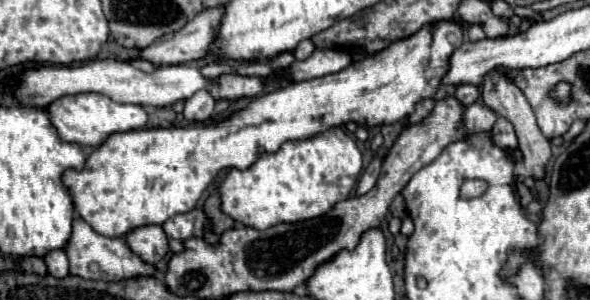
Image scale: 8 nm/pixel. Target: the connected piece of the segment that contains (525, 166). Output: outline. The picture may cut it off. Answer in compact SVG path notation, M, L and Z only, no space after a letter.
M491 73L491 75L485 77L485 81L483 81L483 85L481 85L481 95L483 95L485 105L491 107L497 115L501 115L501 117L505 117L507 121L511 121L511 125L513 125L513 129L515 129L515 133L517 133L519 151L522 159L515 163L516 180L519 181L519 179L517 179L519 167L521 167L521 175L525 175L525 178L533 177L535 181L543 179L543 177L545 177L543 173L545 173L547 161L551 159L551 145L549 145L549 139L543 137L541 129L539 129L539 125L537 125L537 121L535 121L535 113L533 113L531 105L527 103L527 99L523 97L521 89L515 87L509 77L505 77L505 75L501 75L501 73Z

